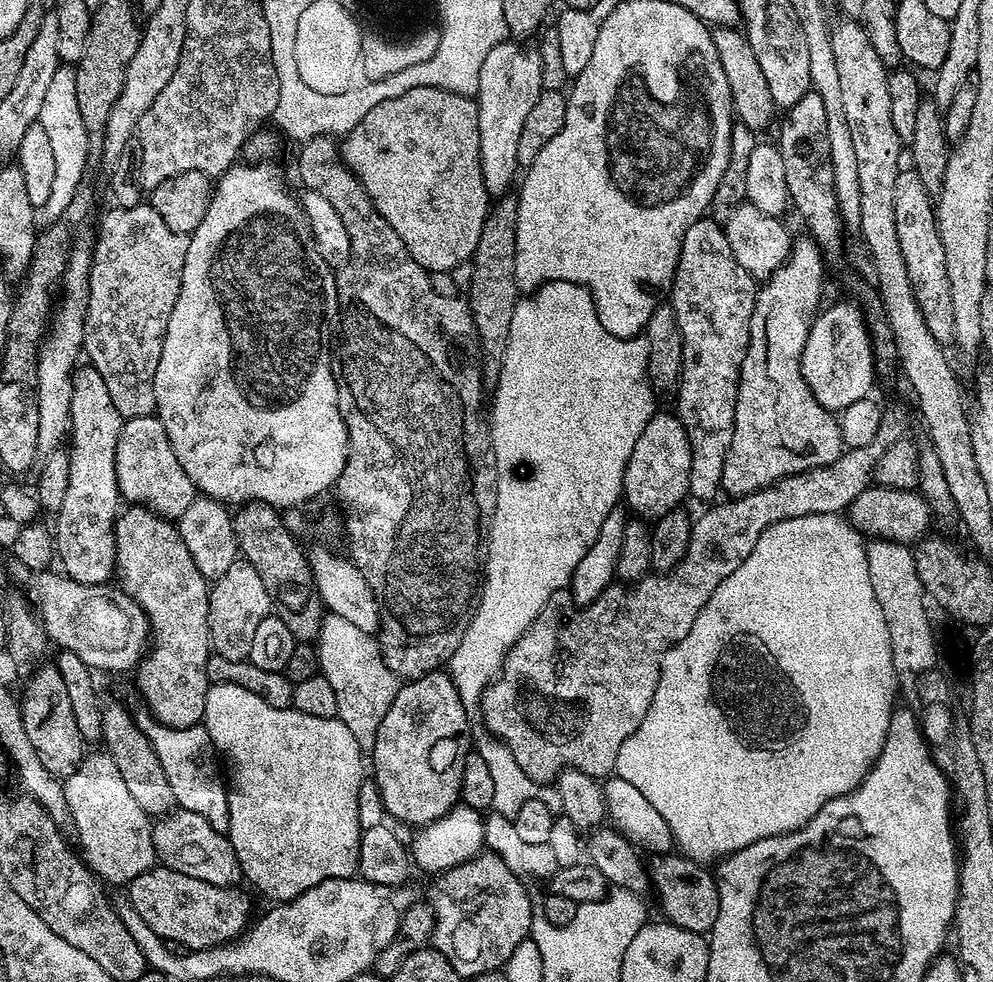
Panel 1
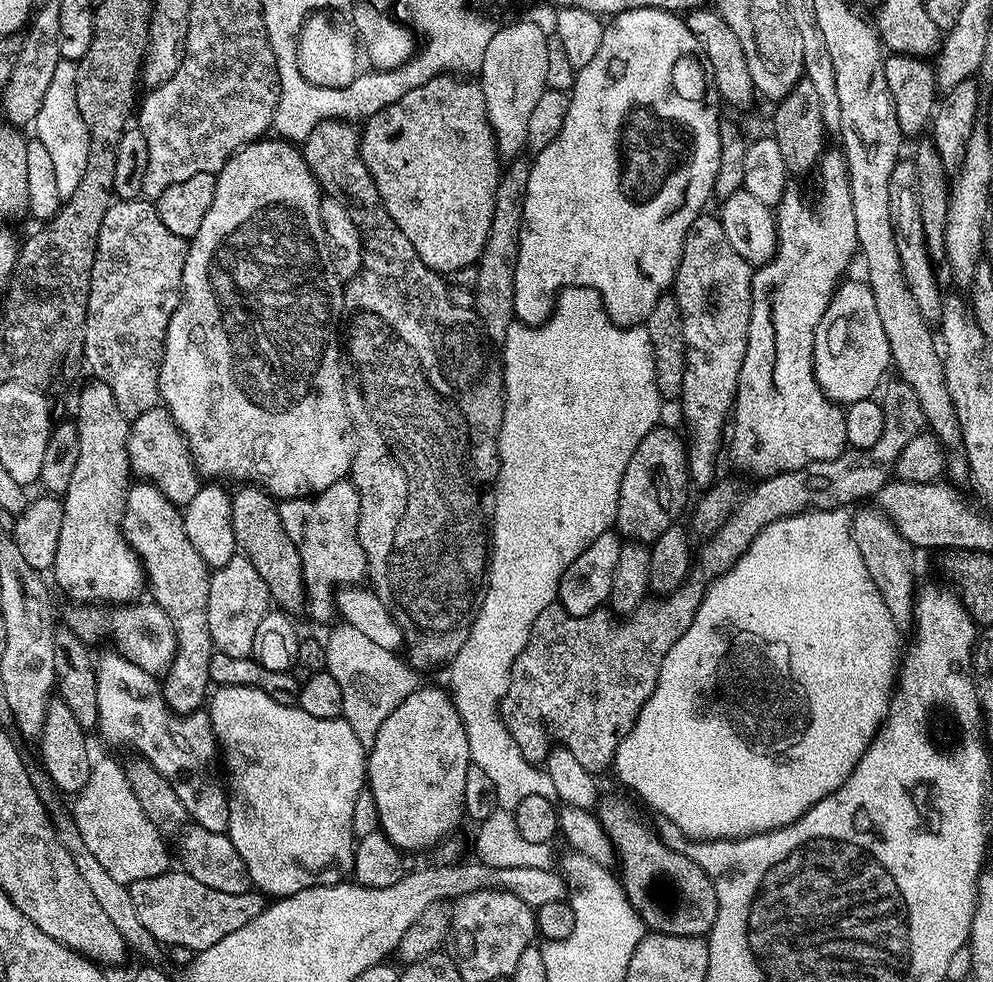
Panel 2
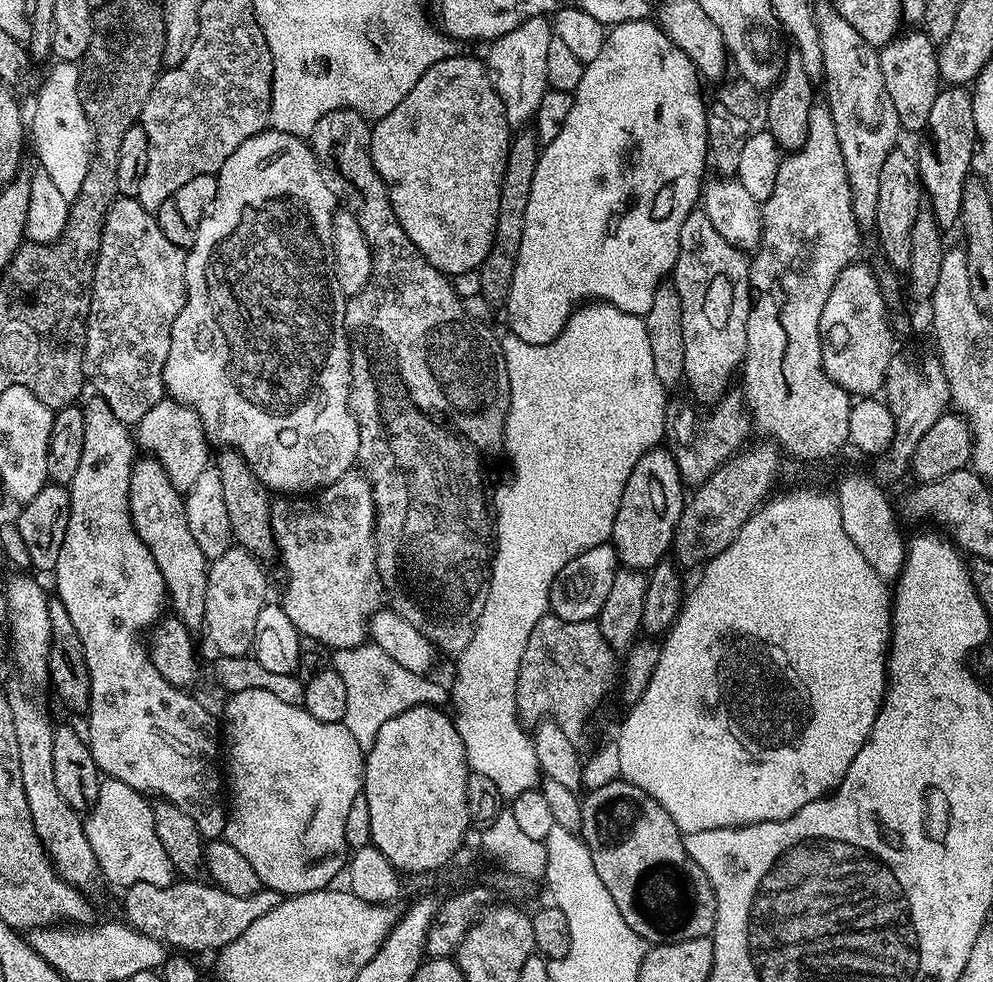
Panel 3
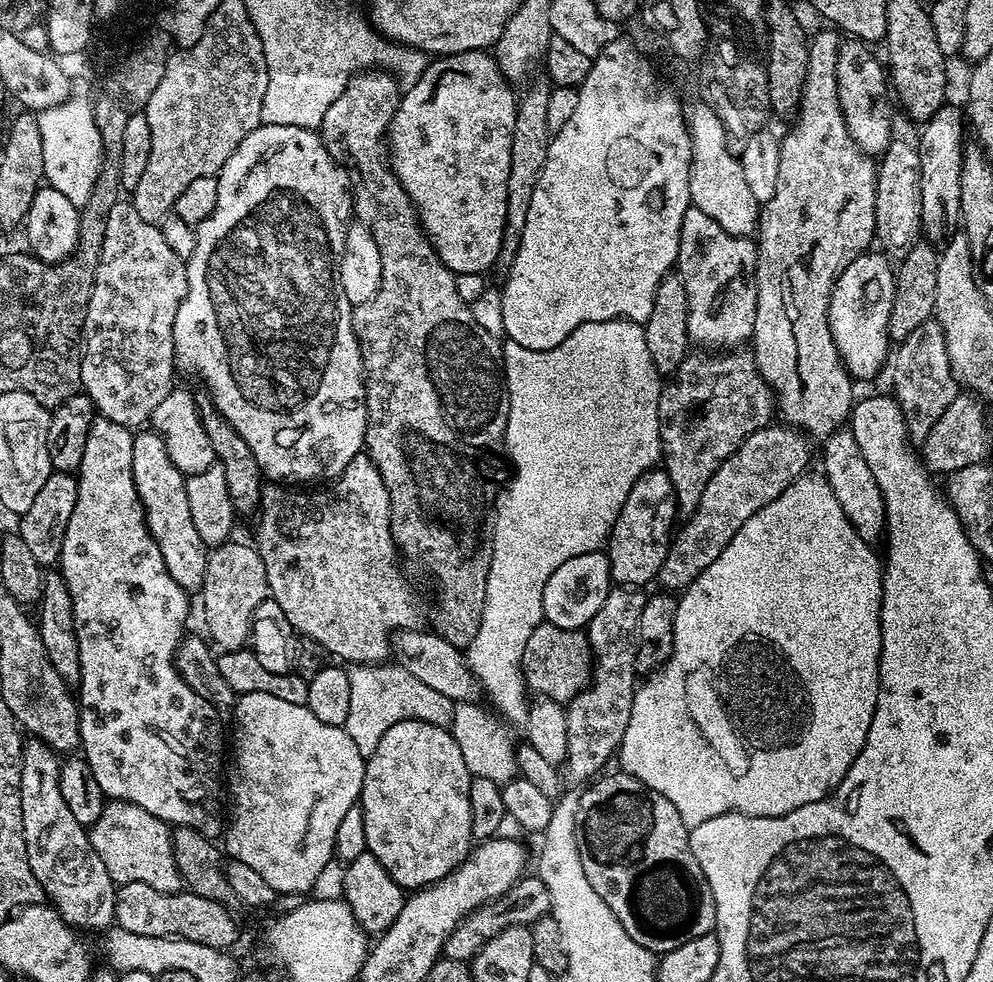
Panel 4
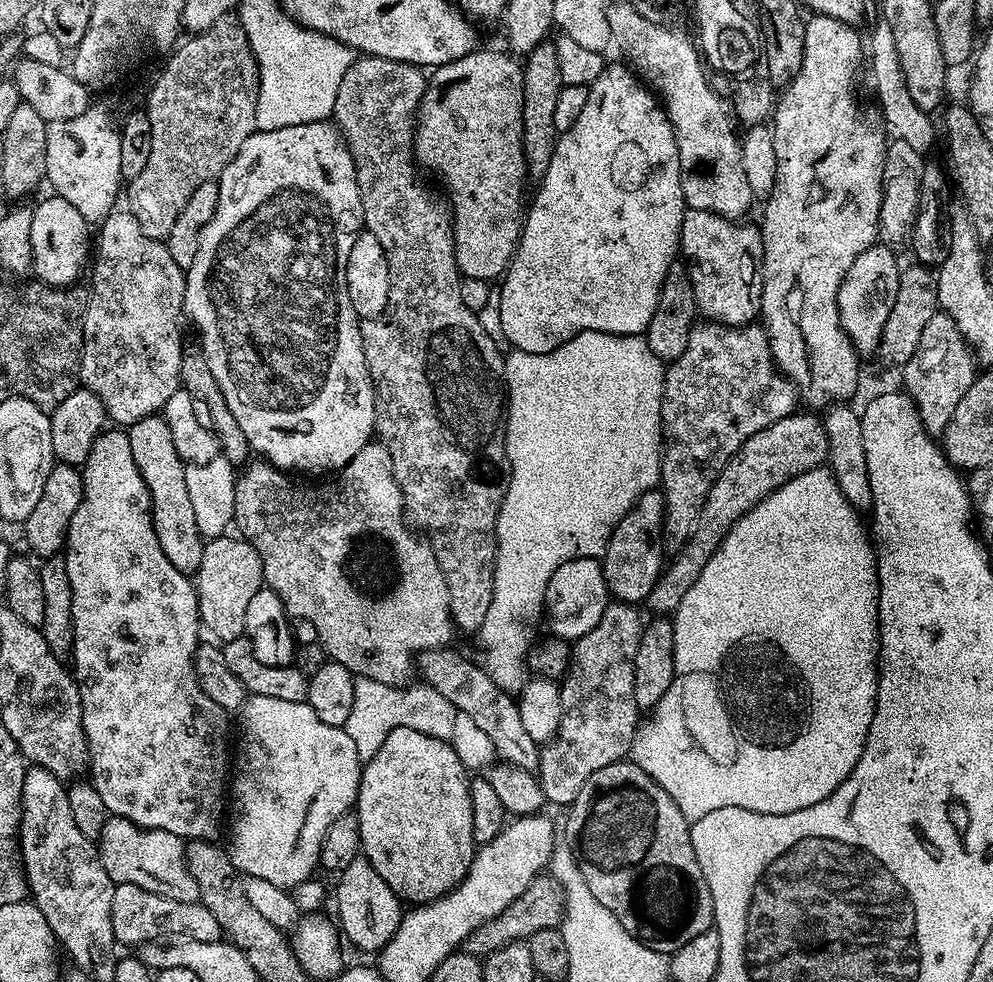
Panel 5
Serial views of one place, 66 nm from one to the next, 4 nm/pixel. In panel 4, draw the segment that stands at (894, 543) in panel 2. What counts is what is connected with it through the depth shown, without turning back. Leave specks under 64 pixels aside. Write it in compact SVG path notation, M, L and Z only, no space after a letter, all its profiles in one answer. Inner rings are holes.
M851 427L839 428L834 434L823 437L822 444L824 444L822 474L830 482L830 490L834 490L834 498L838 498L852 528L863 540L875 542L879 536L881 539L886 532L882 490L878 490L878 482L874 474L870 474L870 466L866 466L866 458L862 458L862 449L858 446Z

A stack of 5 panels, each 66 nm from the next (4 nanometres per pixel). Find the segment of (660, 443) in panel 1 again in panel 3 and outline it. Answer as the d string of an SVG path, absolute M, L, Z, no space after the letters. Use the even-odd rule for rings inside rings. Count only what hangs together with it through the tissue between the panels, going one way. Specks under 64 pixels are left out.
M667 447L651 448L630 470L626 486L622 490L622 502L618 502L618 514L614 518L611 545L616 559L625 568L650 570L669 555L672 535L686 503L686 485L678 474L671 451Z

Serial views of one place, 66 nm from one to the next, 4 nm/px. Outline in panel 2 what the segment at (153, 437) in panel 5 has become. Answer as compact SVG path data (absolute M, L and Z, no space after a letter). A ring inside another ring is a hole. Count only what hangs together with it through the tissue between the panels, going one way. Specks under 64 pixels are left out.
M136 483L128 489L122 530L126 542L135 550L140 565L144 567L150 592L152 588L151 599L169 615L176 628L176 657L162 680L164 700L177 714L198 712L210 692L208 671L214 651L210 622L206 622L210 569L206 562L202 562L202 554L194 550L190 538L186 538L183 511L171 504L156 484Z

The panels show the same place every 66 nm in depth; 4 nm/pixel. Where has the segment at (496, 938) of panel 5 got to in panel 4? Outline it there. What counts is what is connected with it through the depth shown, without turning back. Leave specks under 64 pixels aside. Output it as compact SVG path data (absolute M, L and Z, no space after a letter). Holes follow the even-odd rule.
M535 874L525 875L515 888L511 888L509 892L505 892L504 895L498 897L496 900L489 900L481 908L474 909L470 915L464 917L456 925L455 930L448 934L444 943L443 959L459 960L461 962L471 961L476 952L486 942L490 942L490 938L502 934L502 930L531 926L535 920L541 920L543 916L549 915L551 910L550 894L539 876Z

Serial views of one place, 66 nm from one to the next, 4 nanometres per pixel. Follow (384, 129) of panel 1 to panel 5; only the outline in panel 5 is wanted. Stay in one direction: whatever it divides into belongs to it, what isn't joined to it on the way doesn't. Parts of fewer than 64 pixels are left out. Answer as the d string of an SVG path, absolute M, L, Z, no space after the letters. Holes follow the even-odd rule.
M483 48L457 61L431 69L414 121L414 160L421 169L429 168L440 175L452 199L452 248L456 252L456 265L460 267L461 273L470 278L496 282L512 263L516 247L520 245L526 215L524 184L528 180L528 167L522 146L524 69L521 61L507 51L491 52Z

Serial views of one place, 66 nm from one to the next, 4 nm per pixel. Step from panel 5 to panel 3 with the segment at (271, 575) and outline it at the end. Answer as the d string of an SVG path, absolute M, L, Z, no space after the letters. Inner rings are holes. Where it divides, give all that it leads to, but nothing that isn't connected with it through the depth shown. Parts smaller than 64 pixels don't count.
M353 470L342 474L342 478L338 478L338 482L328 485L327 488L319 489L315 494L292 494L287 498L273 499L270 526L276 539L278 560L284 563L282 603L286 610L286 618L290 618L290 622L294 622L294 626L300 631L301 636L318 638L318 642L322 642L330 650L353 648L365 643L366 637L369 635L369 620L382 608L382 601L385 599L384 587L380 581L378 562L376 561L376 507L374 506L372 484L368 481L368 477L364 475L363 471Z

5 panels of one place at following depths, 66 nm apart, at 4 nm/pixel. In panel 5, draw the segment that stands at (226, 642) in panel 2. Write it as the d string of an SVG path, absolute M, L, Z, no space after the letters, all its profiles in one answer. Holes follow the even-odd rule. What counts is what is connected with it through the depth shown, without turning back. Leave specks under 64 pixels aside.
M236 534L215 536L205 543L202 566L194 574L201 625L220 642L227 642L244 635L246 610L260 588L265 587L262 558L254 546Z

